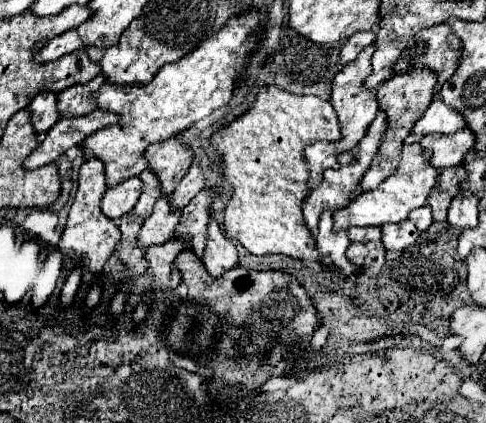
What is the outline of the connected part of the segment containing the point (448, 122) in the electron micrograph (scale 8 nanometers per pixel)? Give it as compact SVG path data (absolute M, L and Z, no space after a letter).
M435 99L429 105L429 109L425 111L423 119L419 119L419 123L415 123L413 133L417 133L417 135L445 133L447 135L447 133L459 131L465 125L467 125L467 121L465 121L465 117L457 109L449 107L441 99Z

